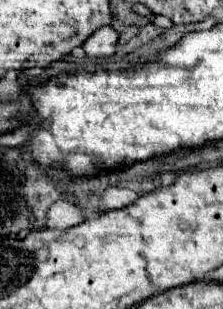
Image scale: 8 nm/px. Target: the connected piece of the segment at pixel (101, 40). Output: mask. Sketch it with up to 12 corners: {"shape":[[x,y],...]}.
{"shape":[[101,26],[87,38],[87,56],[111,56],[117,48],[117,30]]}

